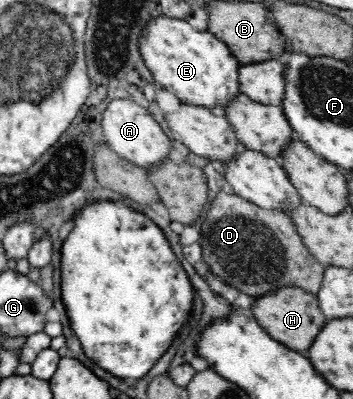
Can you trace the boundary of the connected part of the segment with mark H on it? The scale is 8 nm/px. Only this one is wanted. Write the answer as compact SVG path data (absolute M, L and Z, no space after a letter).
M287 285L278 287L278 290L258 294L254 297L251 310L260 326L265 328L272 338L303 353L327 320L319 307L317 296L300 286Z

